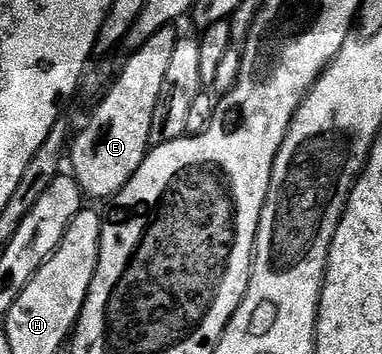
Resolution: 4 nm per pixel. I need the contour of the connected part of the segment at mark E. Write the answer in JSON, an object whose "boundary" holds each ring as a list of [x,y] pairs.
{"boundary":[[[171,27],[156,31],[152,39],[137,46],[126,61],[122,74],[114,86],[102,97],[94,114],[86,121],[82,130],[77,130],[68,149],[68,169],[78,180],[83,194],[90,197],[112,199],[126,185],[126,180],[140,167],[151,148],[150,132],[152,115],[156,115],[156,99],[160,99],[160,87],[164,87],[164,74],[172,51],[176,51],[179,30]]]}

